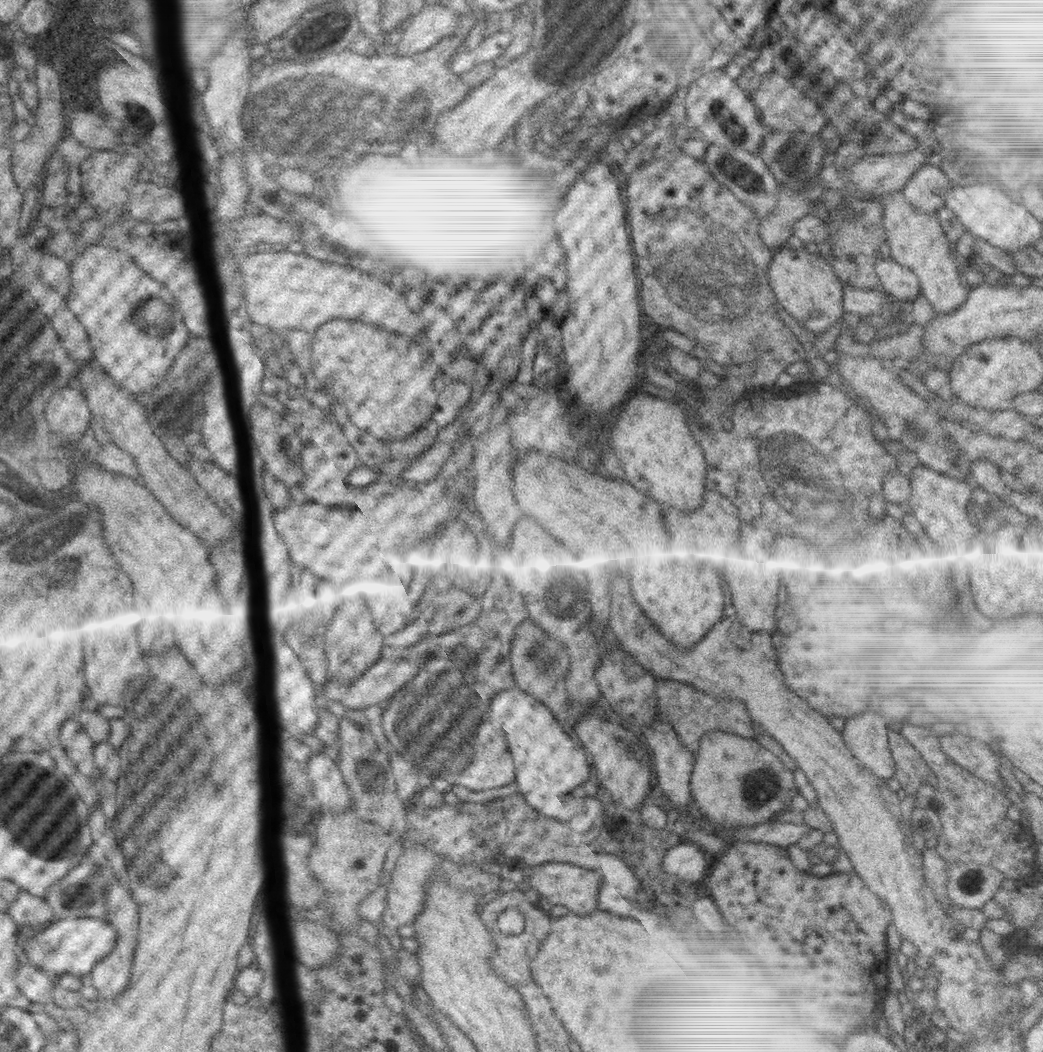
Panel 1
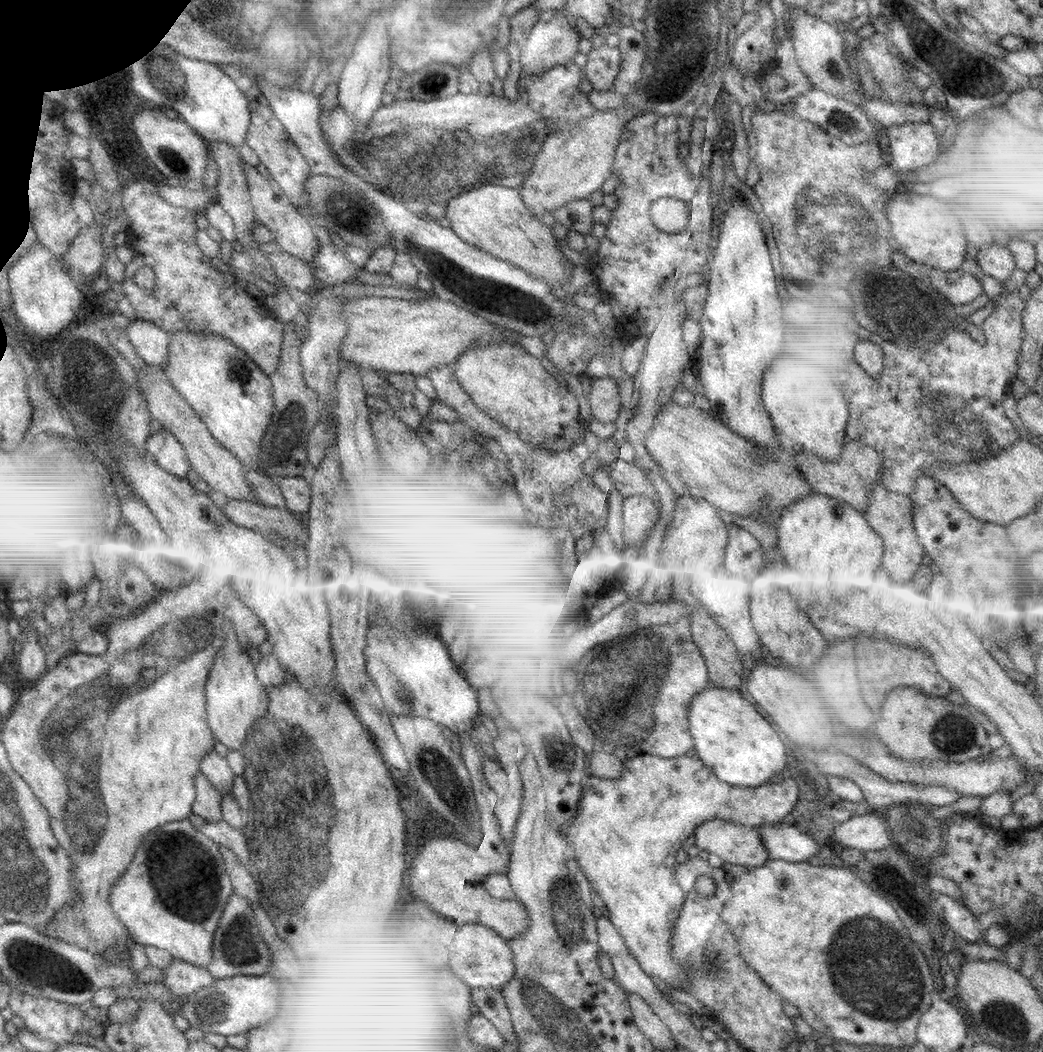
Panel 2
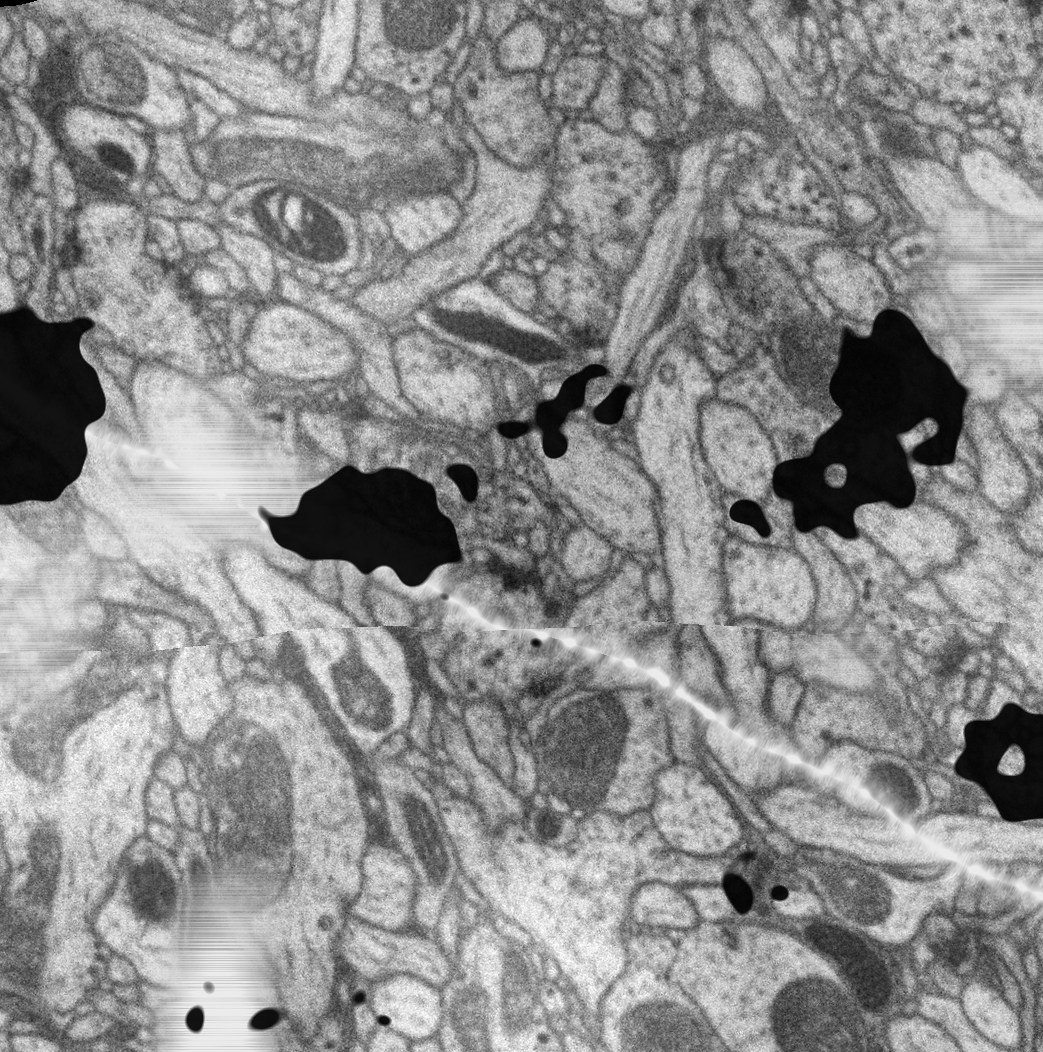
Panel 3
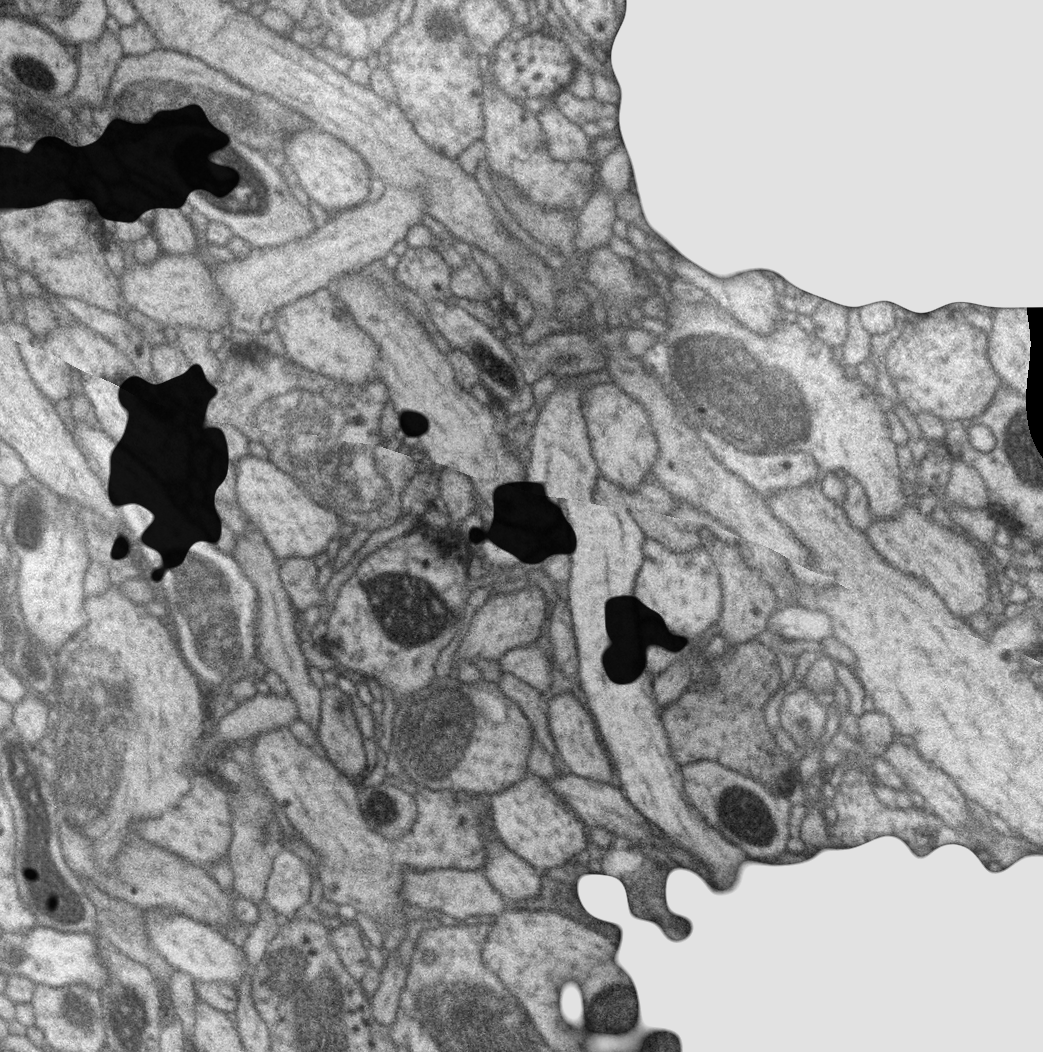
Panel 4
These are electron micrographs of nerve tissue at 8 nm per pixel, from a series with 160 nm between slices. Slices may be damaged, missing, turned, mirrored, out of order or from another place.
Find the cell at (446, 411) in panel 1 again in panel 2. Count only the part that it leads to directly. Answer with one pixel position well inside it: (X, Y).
(604, 394)

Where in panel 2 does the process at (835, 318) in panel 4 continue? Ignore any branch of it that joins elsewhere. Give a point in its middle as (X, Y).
(998, 262)

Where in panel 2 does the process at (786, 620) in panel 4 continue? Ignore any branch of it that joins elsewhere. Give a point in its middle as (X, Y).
(1036, 533)

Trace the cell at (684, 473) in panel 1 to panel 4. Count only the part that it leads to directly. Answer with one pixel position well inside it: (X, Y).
(622, 435)

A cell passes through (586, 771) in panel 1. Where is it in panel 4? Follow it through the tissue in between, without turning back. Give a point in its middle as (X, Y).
(530, 819)

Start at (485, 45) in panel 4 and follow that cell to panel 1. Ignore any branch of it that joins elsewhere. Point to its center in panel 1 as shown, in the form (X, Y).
(436, 22)

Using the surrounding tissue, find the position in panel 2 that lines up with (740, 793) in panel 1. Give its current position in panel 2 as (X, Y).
(928, 752)

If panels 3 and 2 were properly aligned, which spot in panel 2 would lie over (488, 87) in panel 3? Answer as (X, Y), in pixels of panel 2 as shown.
(532, 73)

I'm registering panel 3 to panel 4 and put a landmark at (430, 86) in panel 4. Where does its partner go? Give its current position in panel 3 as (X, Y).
(495, 111)

